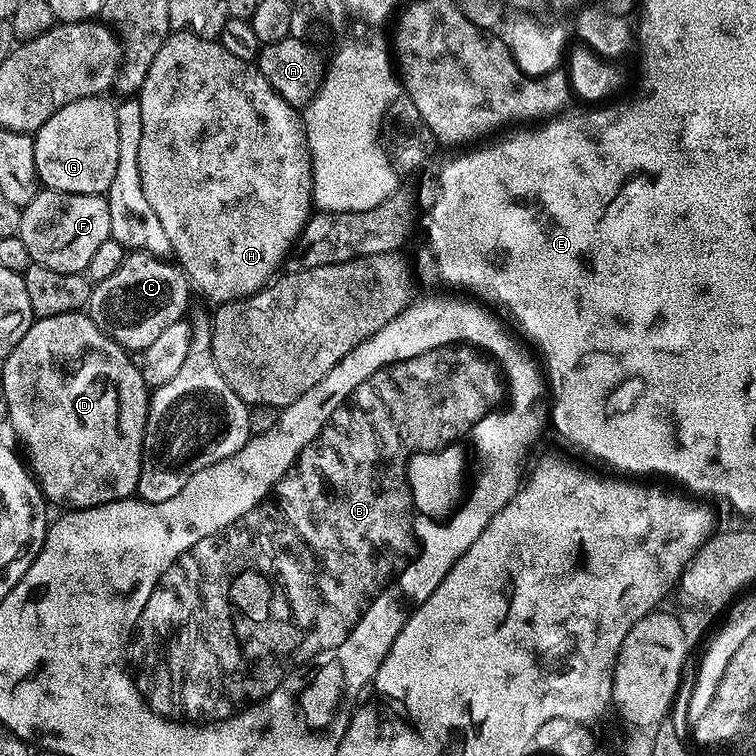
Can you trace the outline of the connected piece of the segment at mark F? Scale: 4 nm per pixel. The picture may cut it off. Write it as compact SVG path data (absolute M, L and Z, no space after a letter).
M41 190L20 213L19 236L30 250L32 263L50 266L62 274L83 273L98 246L112 235L110 206L103 195Z

